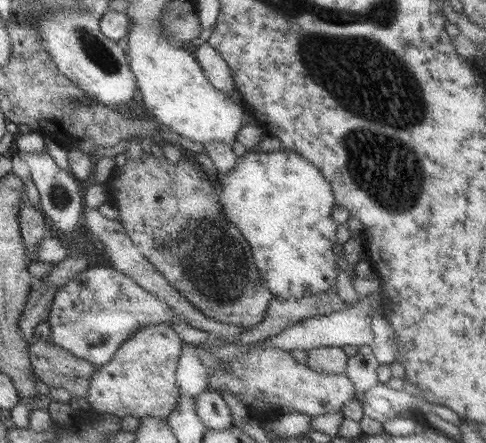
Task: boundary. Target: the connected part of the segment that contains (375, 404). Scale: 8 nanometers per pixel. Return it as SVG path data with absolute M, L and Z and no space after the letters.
M378 383L374 388L364 393L363 414L384 424L391 418L398 417L405 410L420 410L423 413L434 412L446 420L458 426L460 415L444 406L428 403L424 399L416 398L409 392L390 389L386 383Z

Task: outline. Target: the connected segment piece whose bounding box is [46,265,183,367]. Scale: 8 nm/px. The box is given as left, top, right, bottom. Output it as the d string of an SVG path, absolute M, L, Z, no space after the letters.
M93 265L69 278L69 282L56 291L53 302L46 320L51 341L96 367L110 362L118 347L141 326L171 326L176 319L183 320L165 302L111 266Z

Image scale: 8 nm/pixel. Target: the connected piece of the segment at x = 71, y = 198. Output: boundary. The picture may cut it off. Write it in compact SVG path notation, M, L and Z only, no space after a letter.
M44 149L38 154L28 154L22 151L17 153L26 164L30 167L30 176L32 182L36 185L41 198L41 212L46 214L56 226L63 230L64 233L75 230L80 216L82 216L82 194L78 189L78 181L70 170L60 168L48 149Z

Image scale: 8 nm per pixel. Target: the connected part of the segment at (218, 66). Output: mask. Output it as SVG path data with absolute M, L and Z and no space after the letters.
M208 44L201 45L192 53L196 61L200 63L205 77L214 88L217 88L226 96L230 96L237 90L230 67L212 46Z

